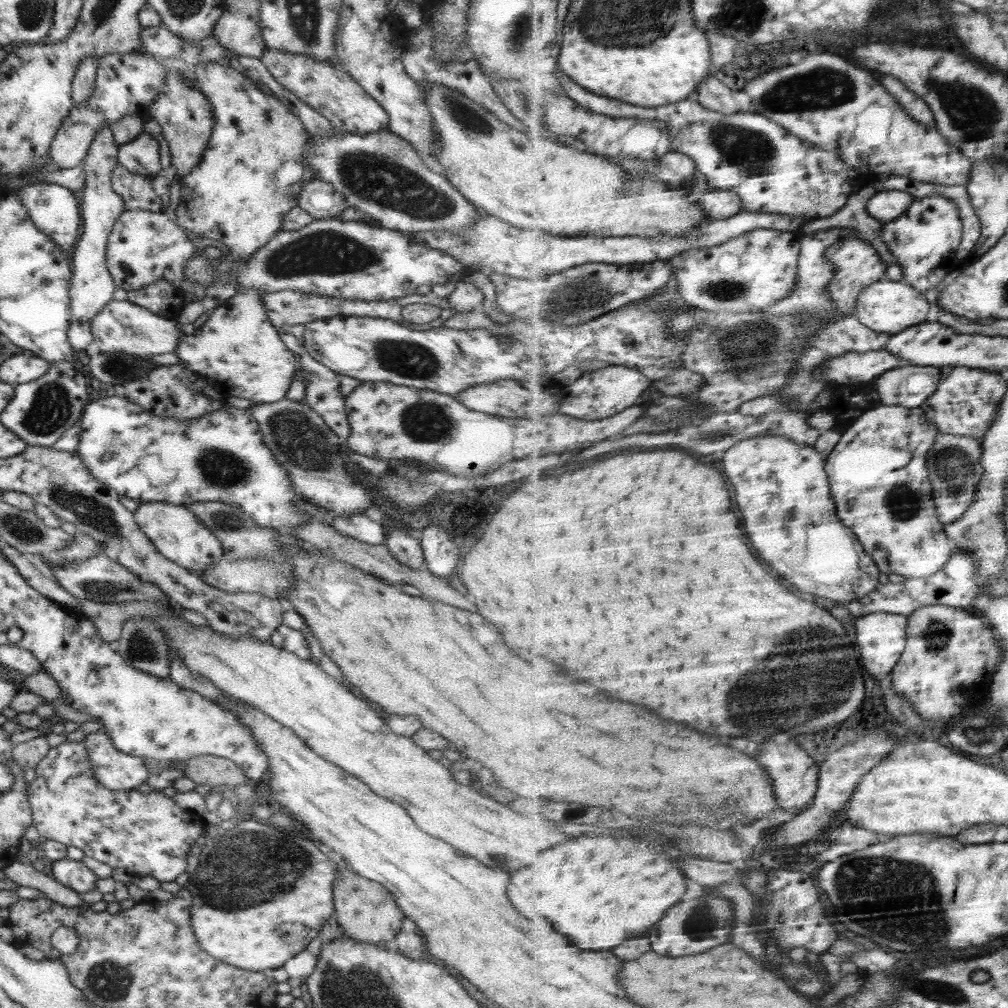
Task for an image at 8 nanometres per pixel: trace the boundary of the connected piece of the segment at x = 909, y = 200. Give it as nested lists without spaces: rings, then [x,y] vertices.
[[[903,190],[879,191],[867,203],[867,212],[880,223],[890,224],[904,216],[917,200]]]

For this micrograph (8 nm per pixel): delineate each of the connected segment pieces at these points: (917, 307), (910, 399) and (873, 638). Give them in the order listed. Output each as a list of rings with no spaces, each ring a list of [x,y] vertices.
[[[884,278],[860,294],[856,314],[866,326],[872,327],[878,332],[895,335],[916,324],[926,322],[930,316],[930,310],[932,310],[931,301],[928,294],[905,280],[894,281]]]
[[[904,364],[878,378],[876,396],[883,405],[919,408],[936,395],[941,384],[941,367]]]
[[[874,613],[860,618],[857,624],[858,644],[864,653],[864,664],[870,674],[878,680],[884,680],[888,674],[893,674],[898,662],[902,660],[909,643],[910,618],[905,614]]]

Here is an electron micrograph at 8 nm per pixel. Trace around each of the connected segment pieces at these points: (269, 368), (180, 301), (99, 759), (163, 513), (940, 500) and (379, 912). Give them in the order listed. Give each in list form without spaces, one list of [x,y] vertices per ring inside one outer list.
[[[258,289],[239,291],[228,299],[221,308],[209,311],[210,317],[192,335],[183,335],[176,347],[180,364],[194,371],[224,395],[224,398],[248,399],[258,403],[279,402],[285,398],[297,370],[296,358],[282,342],[276,327],[268,319],[264,299]]]
[[[160,280],[140,290],[127,291],[128,301],[138,304],[160,318],[177,321],[184,304],[183,292],[170,282]]]
[[[101,729],[87,733],[82,743],[88,749],[88,761],[96,780],[107,789],[130,791],[146,784],[150,772],[144,765],[144,759],[116,749],[106,731]]]
[[[144,502],[134,510],[133,515],[139,530],[152,542],[162,556],[198,576],[204,573],[204,569],[208,565],[215,564],[218,559],[223,558],[223,550],[218,538],[183,505]]]
[[[941,433],[936,446],[932,448],[930,454],[930,479],[935,486],[935,499],[939,506],[940,520],[946,524],[958,522],[962,517],[967,516],[972,508],[972,503],[976,501],[976,493],[980,492],[980,481],[983,481],[985,469],[983,468],[984,446],[983,442],[970,436],[958,436],[958,434]]]
[[[350,865],[338,871],[333,886],[333,904],[335,907],[333,916],[338,921],[341,933],[367,944],[384,946],[392,943],[405,919],[404,912],[384,886],[357,874]]]

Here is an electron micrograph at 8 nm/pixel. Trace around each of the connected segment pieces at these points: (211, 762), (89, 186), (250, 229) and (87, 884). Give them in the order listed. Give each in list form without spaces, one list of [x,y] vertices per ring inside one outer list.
[[[212,754],[198,755],[188,759],[185,776],[196,784],[206,787],[217,787],[224,784],[233,788],[250,783],[250,780],[246,778],[243,770],[236,763]]]
[[[110,123],[102,125],[96,131],[96,137],[80,166],[86,175],[86,187],[82,194],[82,228],[78,242],[69,253],[73,275],[70,283],[70,323],[68,323],[68,342],[74,351],[86,350],[93,341],[91,326],[92,319],[112,302],[116,283],[106,266],[106,246],[108,236],[112,232],[114,222],[124,212],[124,201],[111,187],[112,169],[116,167],[118,145]]]
[[[200,61],[196,63],[193,75],[196,78],[195,84],[214,106],[216,125],[208,139],[206,150],[202,152],[200,164],[194,166],[188,176],[183,177],[180,202],[174,211],[173,220],[186,232],[192,231],[224,242],[234,262],[245,264],[248,258],[252,258],[252,254],[256,254],[256,250],[266,246],[272,236],[281,230],[284,216],[295,206],[295,202],[275,194],[274,173],[286,159],[301,160],[304,148],[308,148],[312,141],[312,135],[280,99],[261,91],[252,79],[232,67],[220,65],[219,61]]]
[[[71,859],[52,861],[48,863],[52,877],[76,893],[86,893],[96,889],[98,876],[84,862]]]

